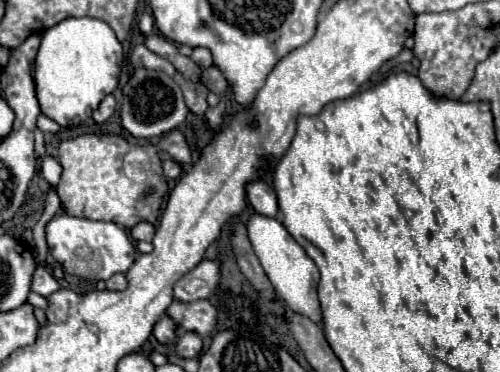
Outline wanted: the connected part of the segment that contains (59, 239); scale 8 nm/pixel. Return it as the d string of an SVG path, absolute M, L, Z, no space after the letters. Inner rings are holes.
M60 214L48 222L46 240L50 254L64 266L64 270L86 280L108 280L112 274L128 272L136 260L136 248L126 230L114 222L94 222Z

